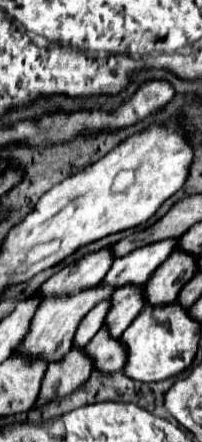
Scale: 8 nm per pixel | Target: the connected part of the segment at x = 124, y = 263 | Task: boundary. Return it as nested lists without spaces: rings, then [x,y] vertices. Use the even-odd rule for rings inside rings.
[[[166,238],[116,258],[104,280],[108,280],[108,284],[116,284],[116,288],[130,282],[144,284],[154,274],[154,270],[178,248],[178,242],[180,238]]]

